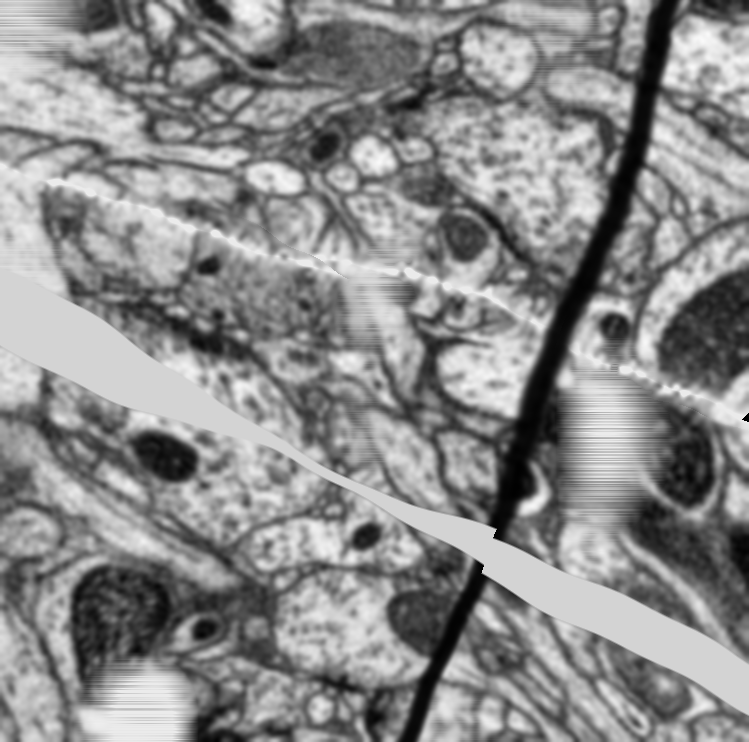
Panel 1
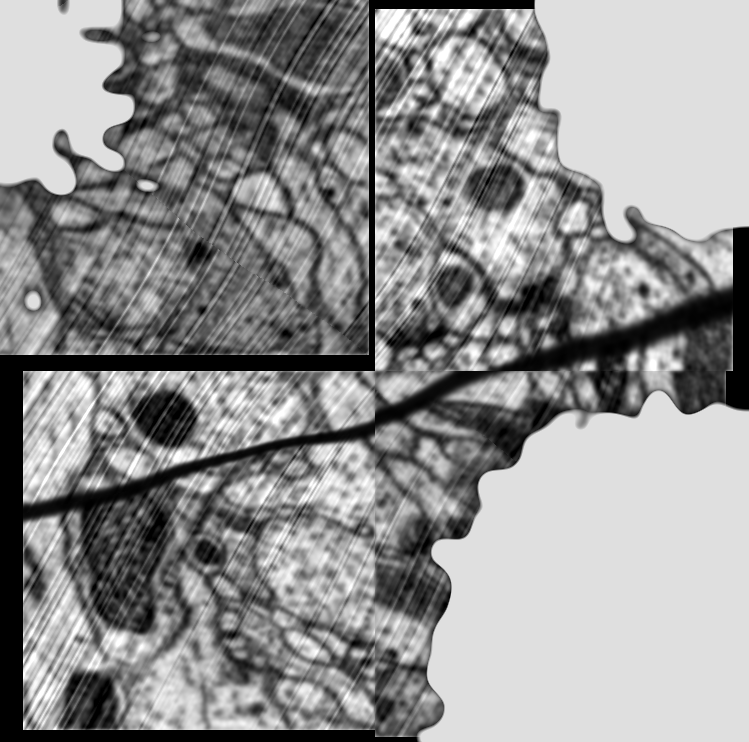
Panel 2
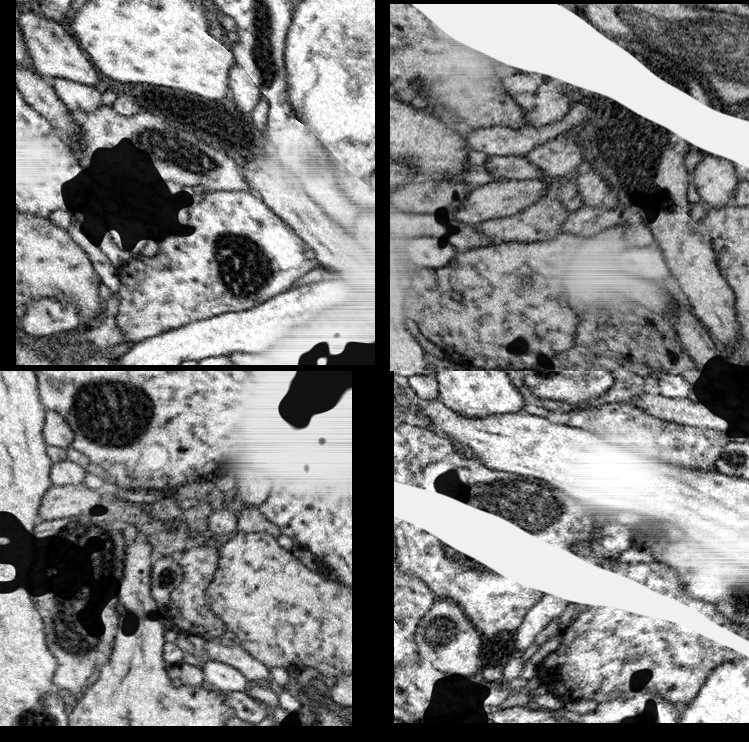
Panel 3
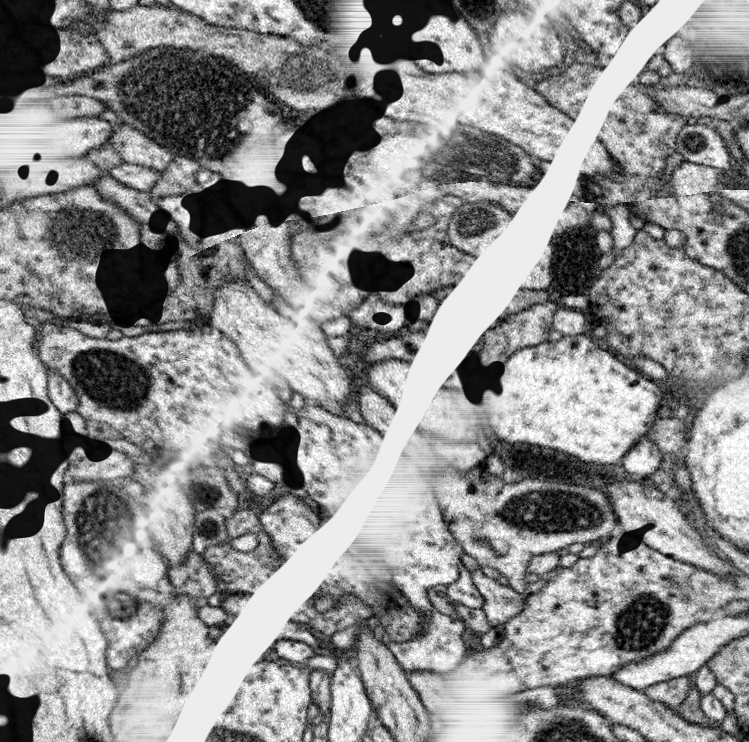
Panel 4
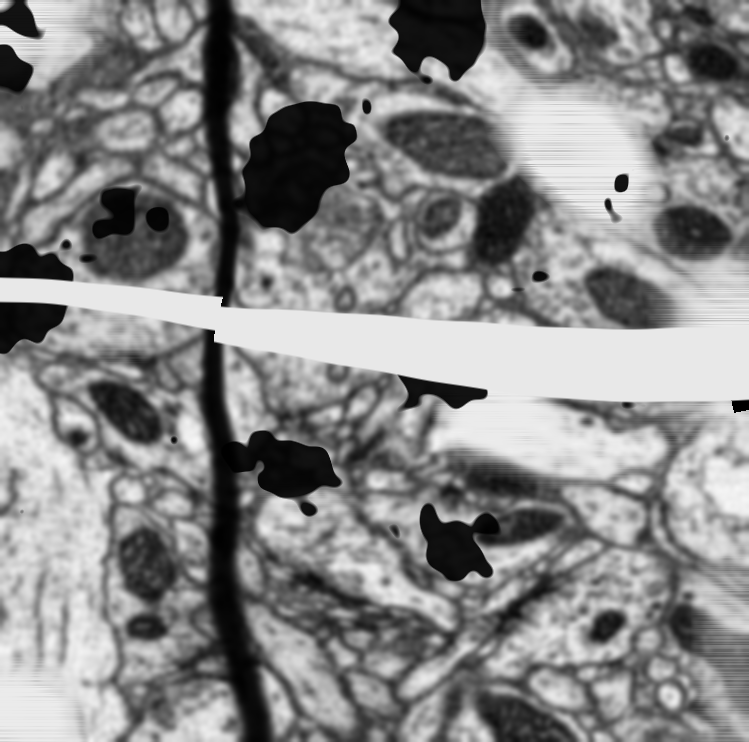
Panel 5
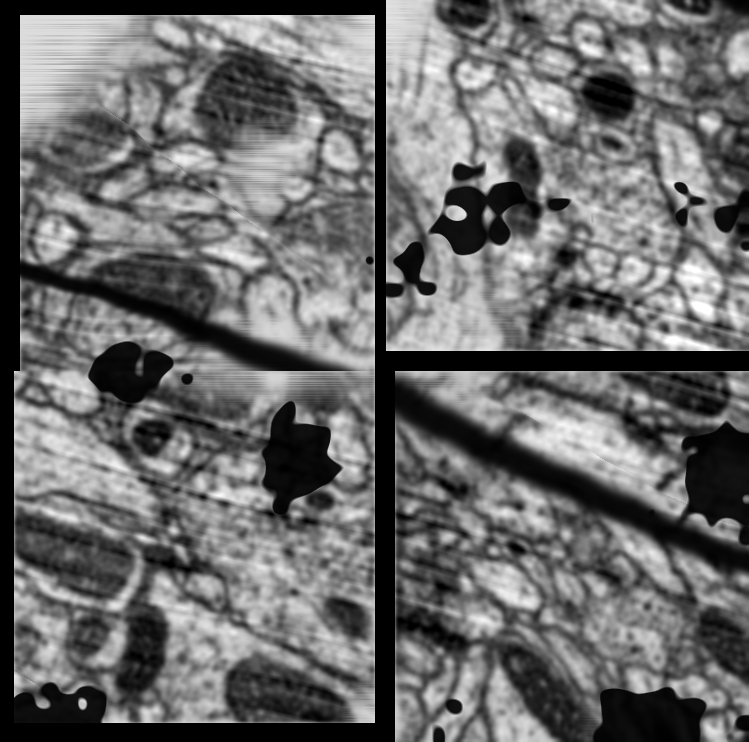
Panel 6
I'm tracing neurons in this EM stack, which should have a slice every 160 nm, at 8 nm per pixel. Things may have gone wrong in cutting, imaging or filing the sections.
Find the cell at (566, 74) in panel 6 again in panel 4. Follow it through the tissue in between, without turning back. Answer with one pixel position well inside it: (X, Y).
(108, 464)

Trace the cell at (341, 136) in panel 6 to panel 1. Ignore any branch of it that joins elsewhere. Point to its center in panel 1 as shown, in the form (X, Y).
(375, 158)

